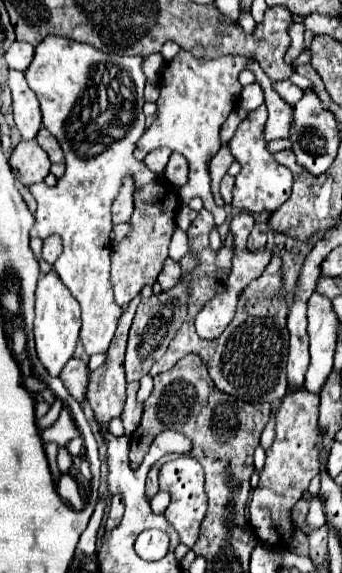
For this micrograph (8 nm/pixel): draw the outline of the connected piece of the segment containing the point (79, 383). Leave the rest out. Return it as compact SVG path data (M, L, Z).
M69 359L59 377L65 383L67 391L77 401L83 401L85 391L87 391L87 375L89 375L89 367L81 359Z

